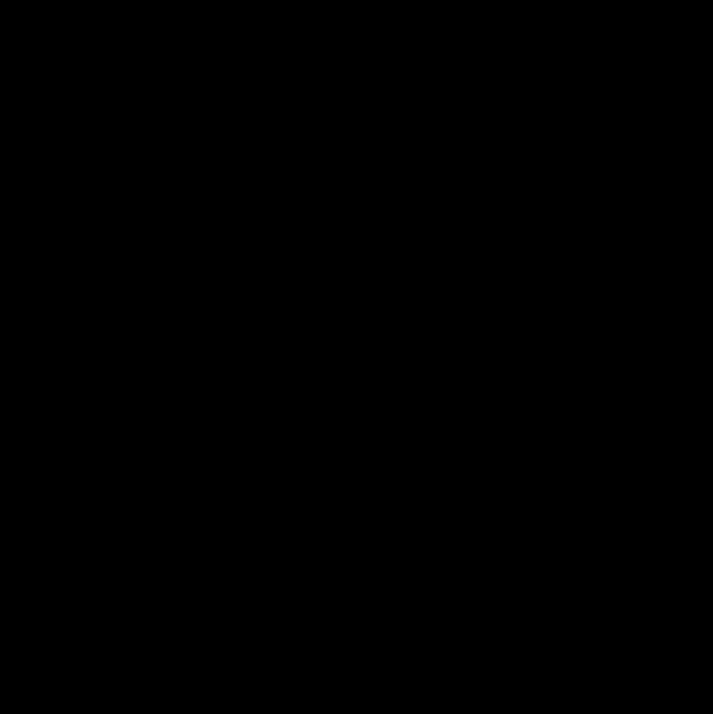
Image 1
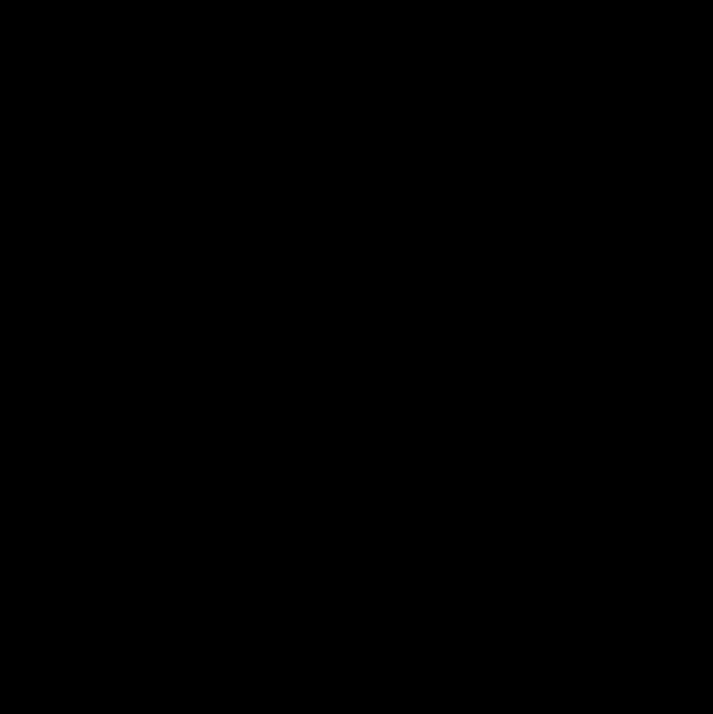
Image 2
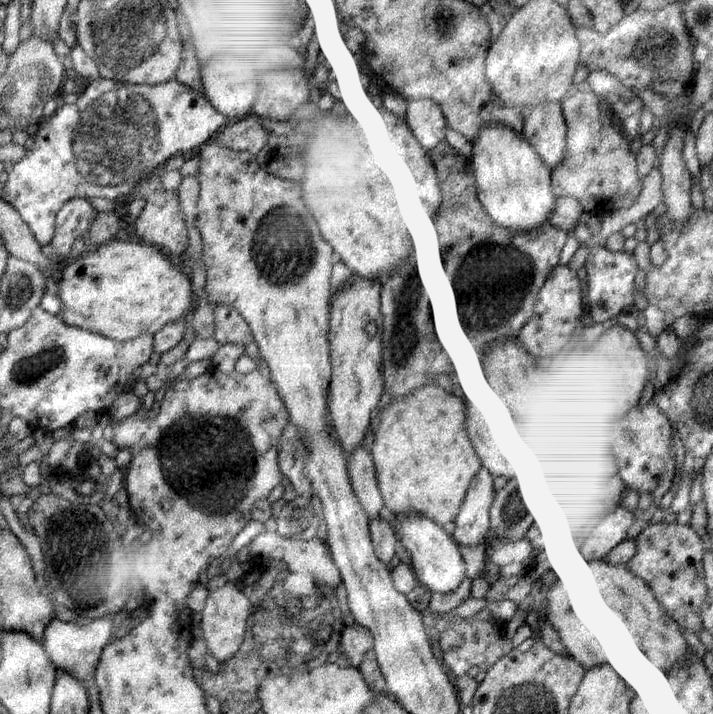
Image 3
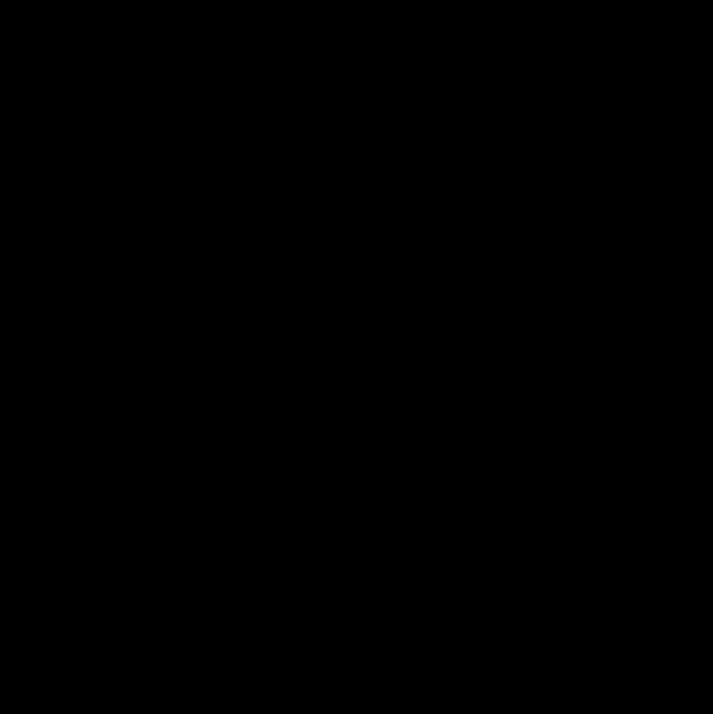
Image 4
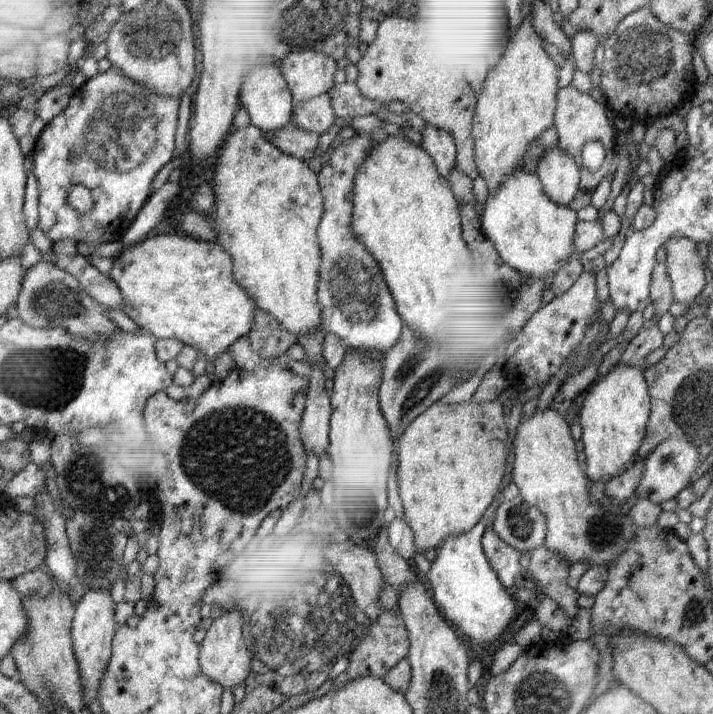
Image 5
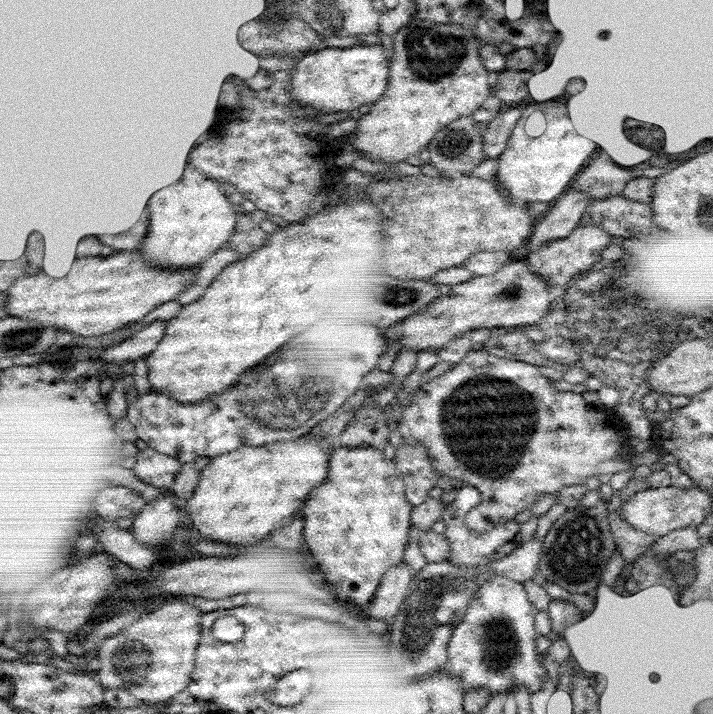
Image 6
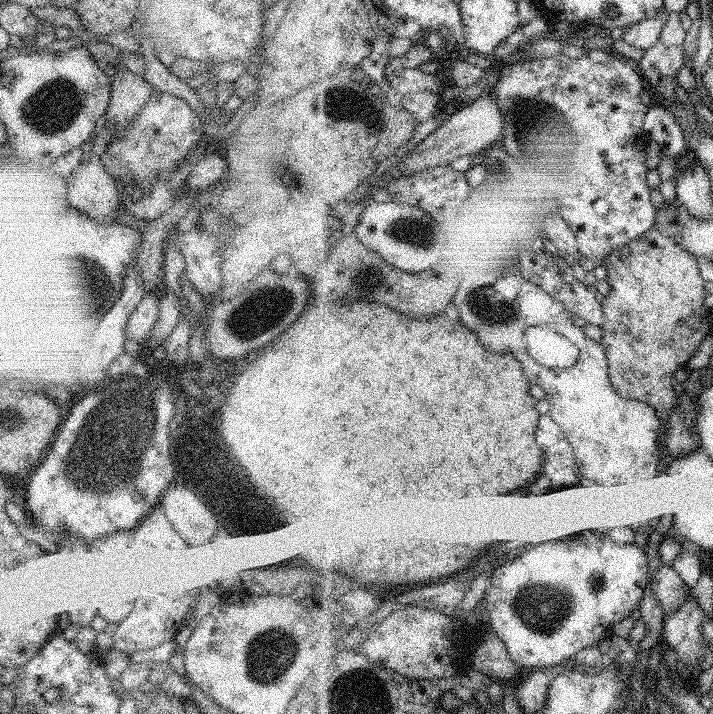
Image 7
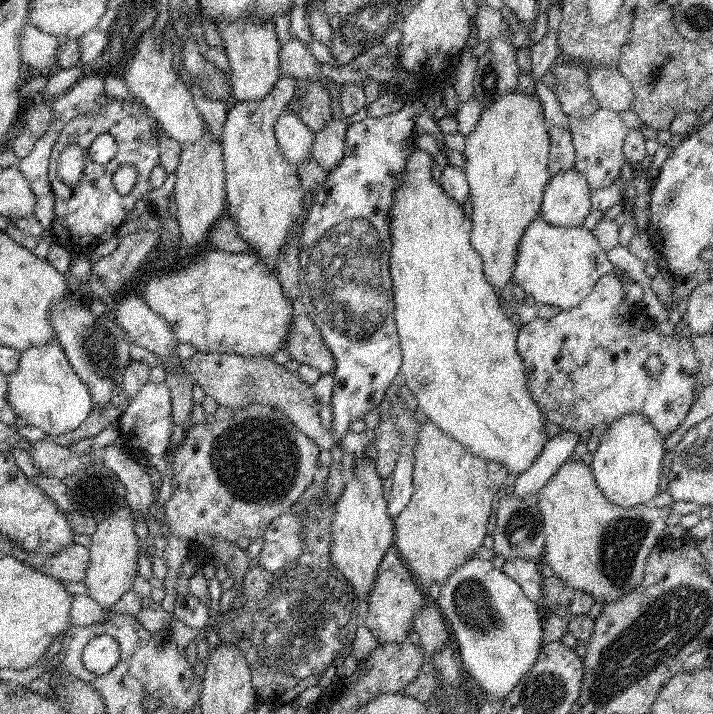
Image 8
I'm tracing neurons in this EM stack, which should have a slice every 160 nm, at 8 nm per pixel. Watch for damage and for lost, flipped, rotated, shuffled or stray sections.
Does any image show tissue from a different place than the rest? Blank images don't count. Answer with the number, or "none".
7

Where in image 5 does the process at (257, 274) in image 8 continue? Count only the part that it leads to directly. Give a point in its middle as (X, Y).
(180, 288)

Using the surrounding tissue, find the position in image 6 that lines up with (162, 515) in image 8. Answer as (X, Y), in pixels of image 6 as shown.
(574, 481)

